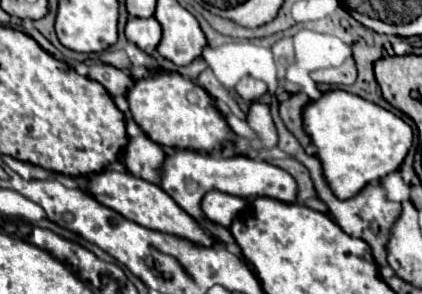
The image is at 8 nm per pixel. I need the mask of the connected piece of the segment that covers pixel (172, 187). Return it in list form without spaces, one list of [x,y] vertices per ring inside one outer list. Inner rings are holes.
[[[176,151],[174,155],[168,155],[162,163],[162,175],[160,175],[160,187],[190,215],[194,217],[197,223],[207,231],[212,237],[220,241],[224,241],[226,245],[234,243],[234,237],[230,235],[228,228],[224,228],[218,224],[209,221],[200,209],[200,201],[204,197],[206,191],[210,189],[218,189],[236,197],[244,197],[244,199],[252,199],[252,197],[272,197],[272,199],[280,199],[284,203],[292,203],[296,201],[296,193],[298,193],[298,185],[292,179],[290,173],[286,173],[284,169],[270,165],[268,161],[262,159],[250,159],[250,157],[206,157],[194,151]]]

